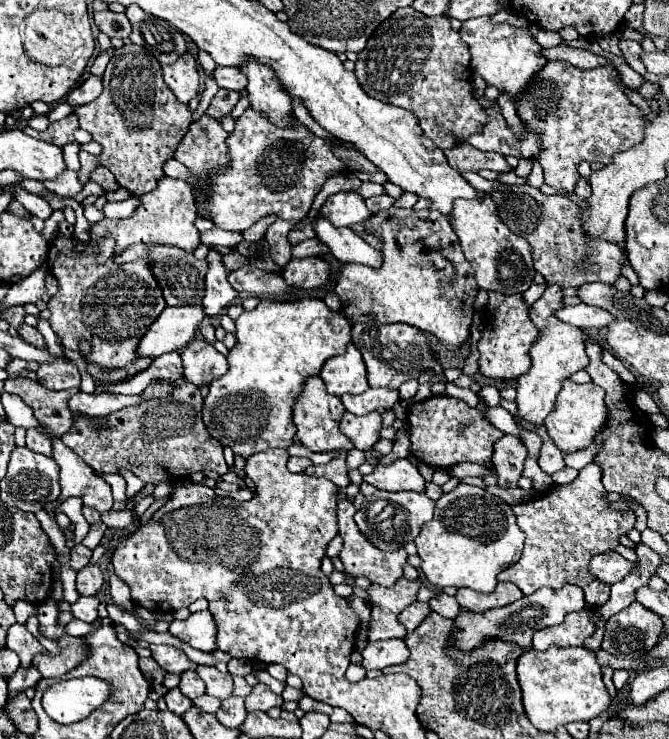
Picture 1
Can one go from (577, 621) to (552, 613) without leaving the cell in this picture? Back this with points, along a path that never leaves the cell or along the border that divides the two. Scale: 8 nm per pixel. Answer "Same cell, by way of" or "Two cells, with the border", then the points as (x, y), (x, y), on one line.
Two cells, with the border (532, 649), (532, 639), (535, 632), (561, 624), (565, 616), (571, 612), (586, 609)

